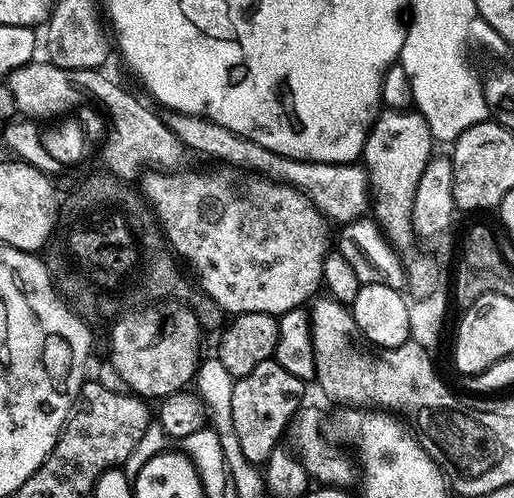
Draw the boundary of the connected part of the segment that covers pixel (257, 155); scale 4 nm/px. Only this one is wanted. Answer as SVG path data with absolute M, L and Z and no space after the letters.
M166 112L164 123L178 137L186 150L202 153L205 157L215 157L216 162L226 163L245 171L254 171L266 175L286 185L293 185L308 195L311 203L330 222L344 223L356 221L366 216L371 205L369 175L360 164L336 165L335 163L315 163L314 161L296 161L290 157L281 157L275 151L263 147L246 137L232 133L227 127L215 123L210 117L196 117L190 113Z

